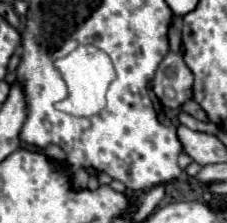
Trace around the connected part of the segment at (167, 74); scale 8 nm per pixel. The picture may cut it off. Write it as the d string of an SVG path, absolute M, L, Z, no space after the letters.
M169 52L153 78L153 92L167 108L181 108L191 98L193 74L183 62L181 54Z

